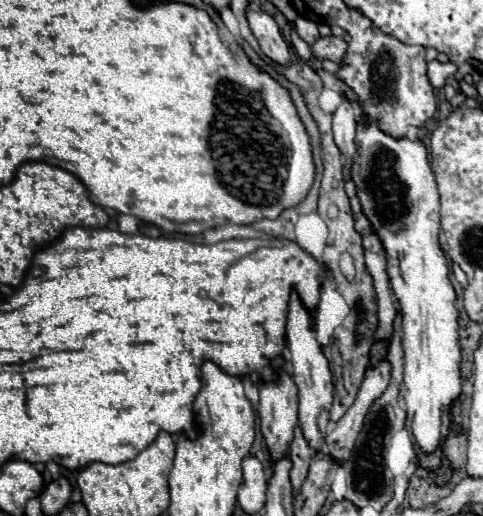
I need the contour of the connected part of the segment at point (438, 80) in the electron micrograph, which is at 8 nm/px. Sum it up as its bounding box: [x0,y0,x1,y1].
[428,60,456,88]

